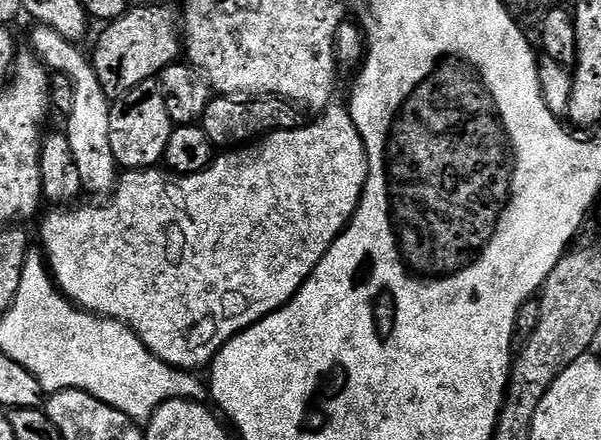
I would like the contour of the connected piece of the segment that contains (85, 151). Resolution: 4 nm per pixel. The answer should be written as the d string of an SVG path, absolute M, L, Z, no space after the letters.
M37 25L34 28L32 52L36 53L41 59L41 64L53 73L62 73L71 79L75 87L75 104L72 105L71 111L67 114L69 121L63 126L63 132L67 140L71 143L71 155L75 155L75 164L79 170L79 179L83 179L83 190L88 193L105 193L101 195L112 194L117 188L119 180L119 166L115 159L115 154L111 152L111 99L99 87L99 75L95 75L93 62L88 56L85 57L80 53L78 46L72 41L63 39L59 31L51 31L51 27L46 25Z

